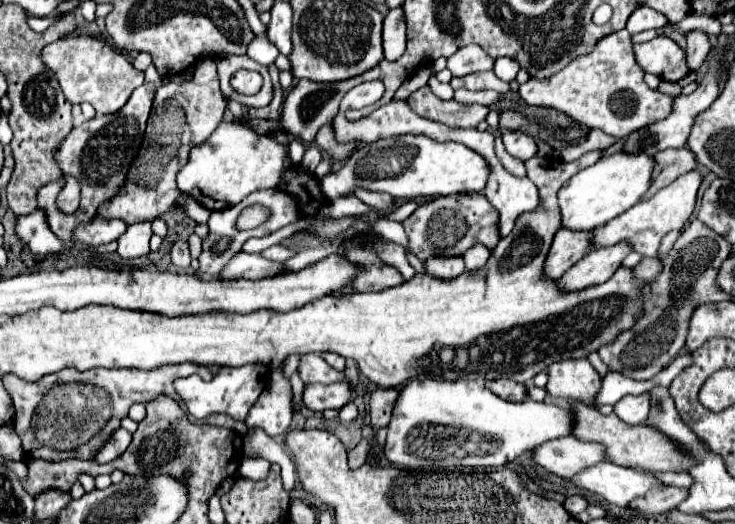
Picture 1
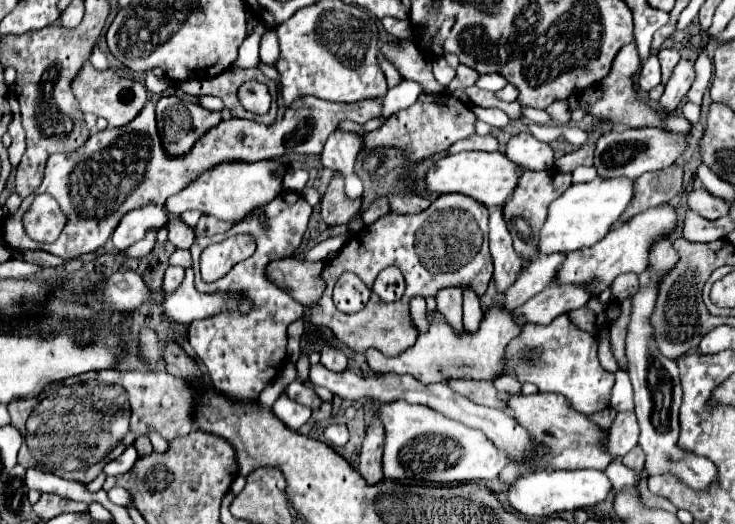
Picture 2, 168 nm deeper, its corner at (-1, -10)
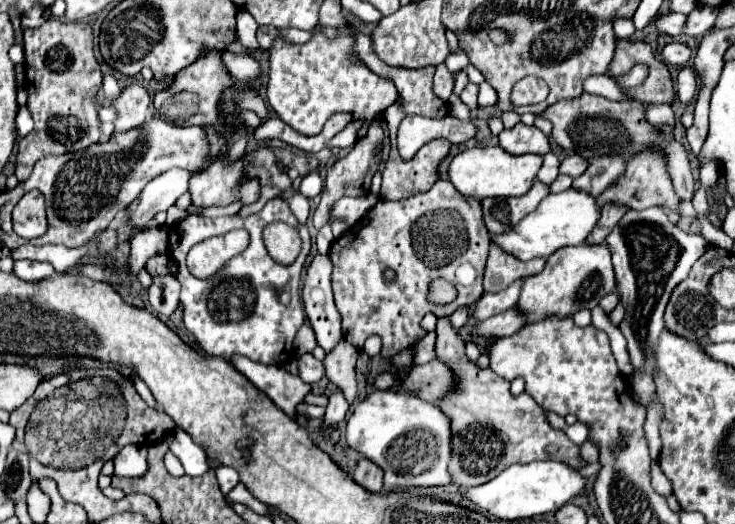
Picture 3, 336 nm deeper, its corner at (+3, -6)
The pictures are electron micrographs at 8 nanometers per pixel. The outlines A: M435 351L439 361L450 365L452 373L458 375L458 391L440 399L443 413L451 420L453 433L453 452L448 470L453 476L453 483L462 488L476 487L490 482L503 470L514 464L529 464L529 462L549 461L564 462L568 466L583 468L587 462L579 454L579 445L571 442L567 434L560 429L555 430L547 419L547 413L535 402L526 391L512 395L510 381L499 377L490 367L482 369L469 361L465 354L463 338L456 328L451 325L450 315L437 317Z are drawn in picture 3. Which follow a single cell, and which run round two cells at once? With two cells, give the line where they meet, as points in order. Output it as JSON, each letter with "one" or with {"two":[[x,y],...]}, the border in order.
{"A":"one"}

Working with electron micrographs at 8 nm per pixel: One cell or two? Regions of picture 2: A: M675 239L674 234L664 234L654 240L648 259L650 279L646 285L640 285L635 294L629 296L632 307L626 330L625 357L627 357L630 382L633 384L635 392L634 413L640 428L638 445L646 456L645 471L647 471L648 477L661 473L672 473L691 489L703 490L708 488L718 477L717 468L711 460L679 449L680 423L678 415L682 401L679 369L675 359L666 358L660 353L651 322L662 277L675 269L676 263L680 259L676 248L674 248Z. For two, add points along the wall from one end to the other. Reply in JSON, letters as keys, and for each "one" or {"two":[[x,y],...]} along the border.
{"A":"one"}

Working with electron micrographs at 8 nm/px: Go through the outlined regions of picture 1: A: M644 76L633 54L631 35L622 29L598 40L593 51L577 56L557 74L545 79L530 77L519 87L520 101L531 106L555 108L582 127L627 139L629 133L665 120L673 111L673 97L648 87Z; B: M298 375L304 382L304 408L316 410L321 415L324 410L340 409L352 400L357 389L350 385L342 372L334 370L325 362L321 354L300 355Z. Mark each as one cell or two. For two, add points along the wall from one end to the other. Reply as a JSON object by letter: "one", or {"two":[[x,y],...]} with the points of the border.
{"A":"one","B":{"two":[[346,381],[310,383],[305,385]]}}

